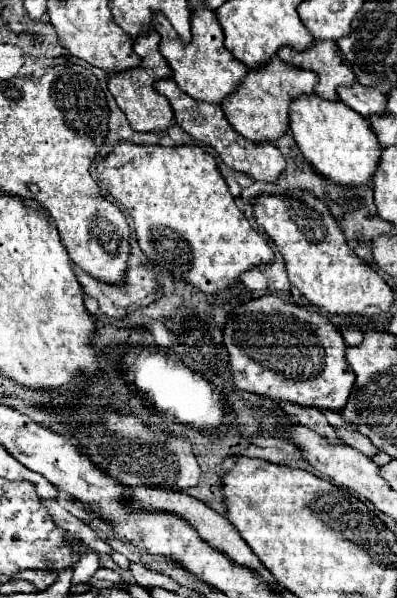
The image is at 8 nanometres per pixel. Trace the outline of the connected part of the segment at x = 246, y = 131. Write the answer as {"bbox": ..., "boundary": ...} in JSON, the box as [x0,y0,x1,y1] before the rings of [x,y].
{"bbox":[221,57,317,141],"boundary":[[[279,57],[271,59],[267,67],[259,67],[249,71],[241,83],[237,85],[235,93],[223,99],[221,109],[227,115],[227,121],[239,131],[243,137],[251,141],[275,141],[289,129],[289,105],[299,95],[313,93],[317,83],[317,75],[313,71],[293,69],[289,63],[283,63]]]}

